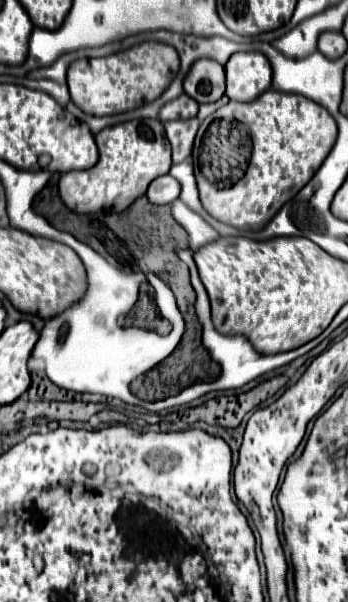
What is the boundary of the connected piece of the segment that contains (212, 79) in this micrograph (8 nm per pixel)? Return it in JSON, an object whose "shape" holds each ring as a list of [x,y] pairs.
{"shape":[[[199,59],[185,77],[185,93],[197,103],[213,103],[225,93],[225,71],[213,59]]]}

